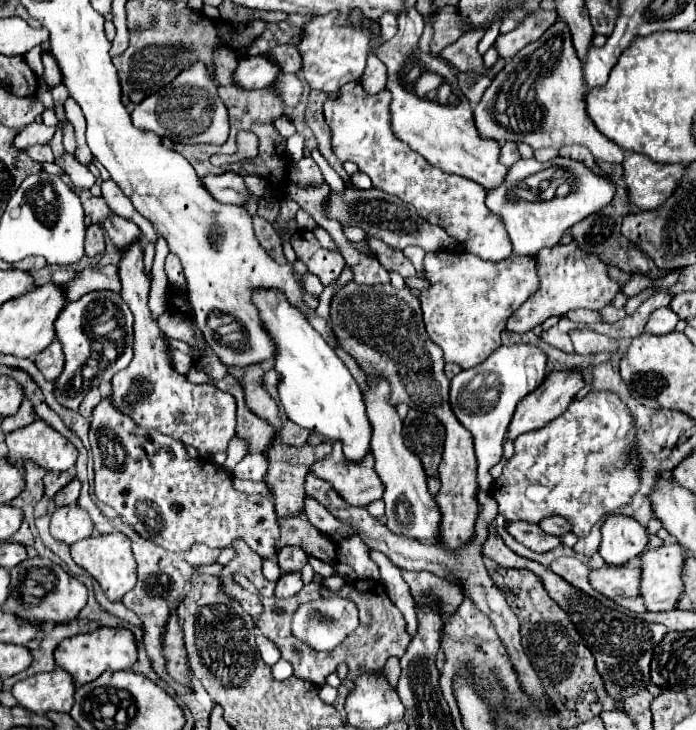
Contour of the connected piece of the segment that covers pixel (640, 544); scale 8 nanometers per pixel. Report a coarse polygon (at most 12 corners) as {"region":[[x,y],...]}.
{"region":[[611,514],[601,526],[599,554],[623,566],[647,546],[635,518]]}

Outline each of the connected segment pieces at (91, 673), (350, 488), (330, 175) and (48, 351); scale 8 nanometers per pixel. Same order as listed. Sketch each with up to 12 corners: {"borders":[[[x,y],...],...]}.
{"borders":[[[101,626],[65,638],[55,662],[77,686],[131,668],[127,628]],[[341,442],[311,466],[349,504],[367,506],[385,488],[373,454],[347,462]],[[316,148],[313,160],[331,190],[343,192],[345,182]],[[55,340],[33,358],[47,380],[63,370],[63,350]]]}

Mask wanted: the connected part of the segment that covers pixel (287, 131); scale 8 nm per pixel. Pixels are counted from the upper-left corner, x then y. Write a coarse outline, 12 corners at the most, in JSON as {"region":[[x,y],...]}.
{"region":[[287,116],[275,120],[275,128],[283,138],[295,134],[295,126]]}

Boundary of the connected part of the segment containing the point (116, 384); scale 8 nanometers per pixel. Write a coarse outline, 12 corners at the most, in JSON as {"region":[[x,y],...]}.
{"region":[[139,242],[119,264],[135,316],[131,364],[111,402],[139,426],[227,448],[237,402],[171,362],[153,318]]}

